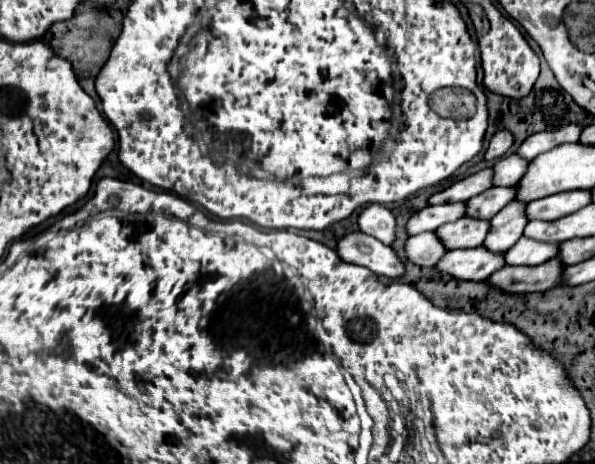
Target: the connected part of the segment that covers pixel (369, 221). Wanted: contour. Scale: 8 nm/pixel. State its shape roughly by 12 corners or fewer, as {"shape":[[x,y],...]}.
{"shape":[[382,204],[358,216],[362,232],[384,244],[394,242],[396,220]]}

